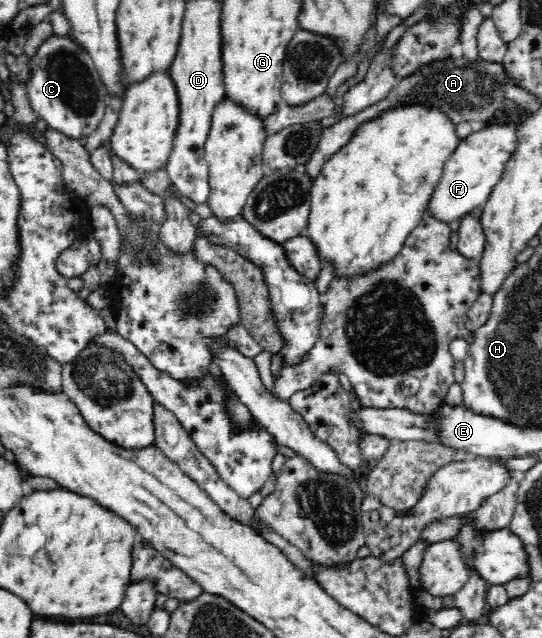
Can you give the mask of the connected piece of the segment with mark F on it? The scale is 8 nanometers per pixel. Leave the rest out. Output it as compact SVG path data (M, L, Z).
M513 125L477 127L470 136L460 141L452 156L443 164L443 172L431 194L426 212L439 222L451 224L480 206L485 206L505 170L505 162L517 148L517 128Z

